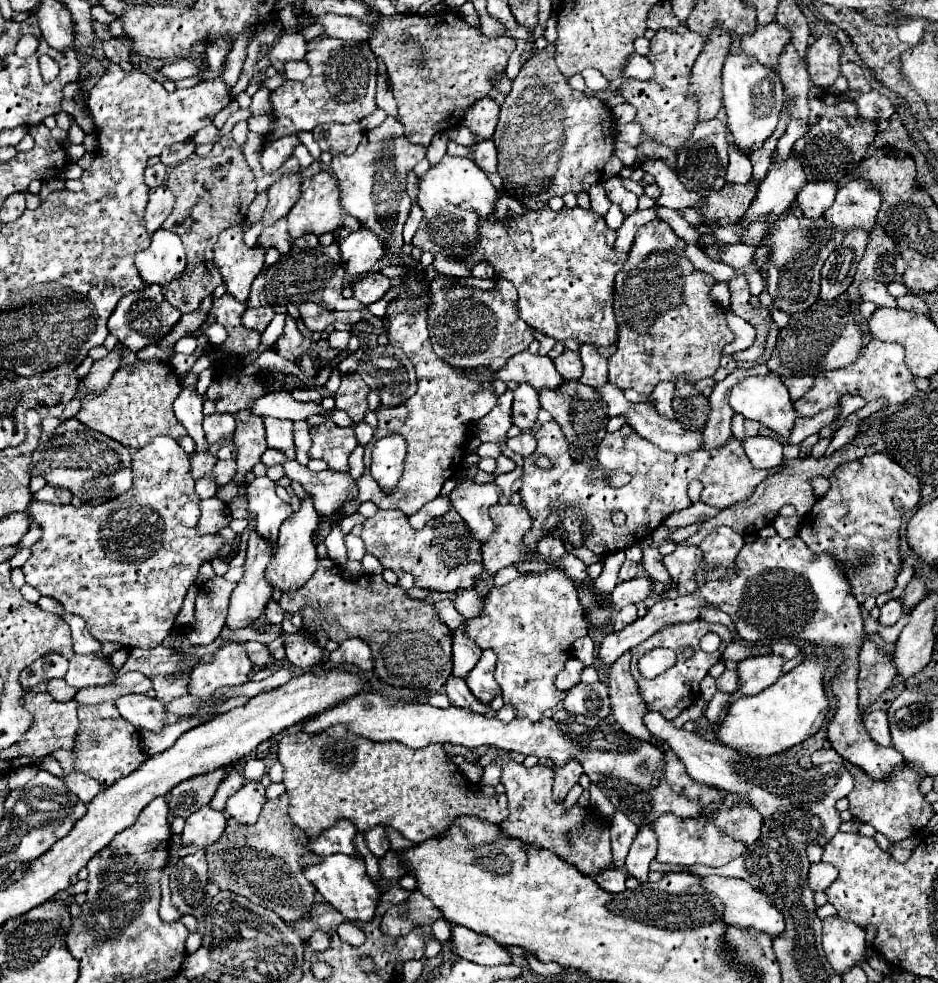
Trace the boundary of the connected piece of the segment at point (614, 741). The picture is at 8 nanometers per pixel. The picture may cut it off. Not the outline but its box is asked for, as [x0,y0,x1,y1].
[301,692,701,826]

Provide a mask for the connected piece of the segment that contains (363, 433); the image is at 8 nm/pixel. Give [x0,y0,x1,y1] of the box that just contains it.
[355,420,373,446]

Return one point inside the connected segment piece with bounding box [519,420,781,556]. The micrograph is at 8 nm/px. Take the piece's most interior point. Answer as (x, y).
(560, 500)

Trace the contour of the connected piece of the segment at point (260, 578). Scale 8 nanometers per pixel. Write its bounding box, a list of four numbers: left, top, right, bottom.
[227,530,275,628]

